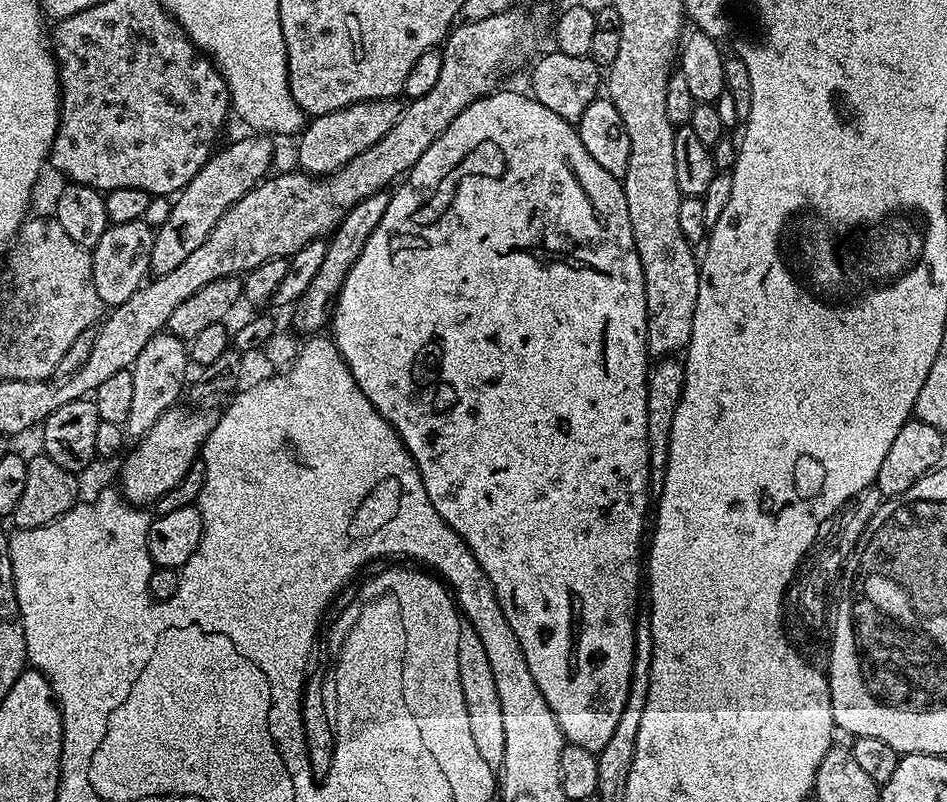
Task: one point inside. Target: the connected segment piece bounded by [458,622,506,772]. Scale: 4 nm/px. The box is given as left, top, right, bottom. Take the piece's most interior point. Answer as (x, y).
(484, 709)

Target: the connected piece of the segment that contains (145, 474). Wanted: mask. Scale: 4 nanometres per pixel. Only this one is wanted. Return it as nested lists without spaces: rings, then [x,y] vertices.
[[[177,406],[166,410],[154,426],[145,436],[139,437],[132,448],[132,453],[124,460],[124,465],[120,468],[119,491],[124,493],[124,499],[129,504],[137,506],[155,505],[166,490],[178,486],[190,470],[190,466],[201,455],[204,439],[210,434],[210,430],[216,425],[218,416],[214,411],[199,412],[196,408],[183,408]]]

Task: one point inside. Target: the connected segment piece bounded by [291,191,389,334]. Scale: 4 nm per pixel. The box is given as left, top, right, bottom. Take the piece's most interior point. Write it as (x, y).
(314, 308)

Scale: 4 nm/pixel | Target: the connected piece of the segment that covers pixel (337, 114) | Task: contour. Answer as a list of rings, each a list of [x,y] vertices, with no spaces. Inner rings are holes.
[[[399,99],[367,100],[334,110],[330,114],[311,117],[299,133],[300,145],[296,148],[296,160],[301,169],[309,174],[337,172],[350,158],[358,158],[362,150],[370,150],[398,122],[402,111]]]

